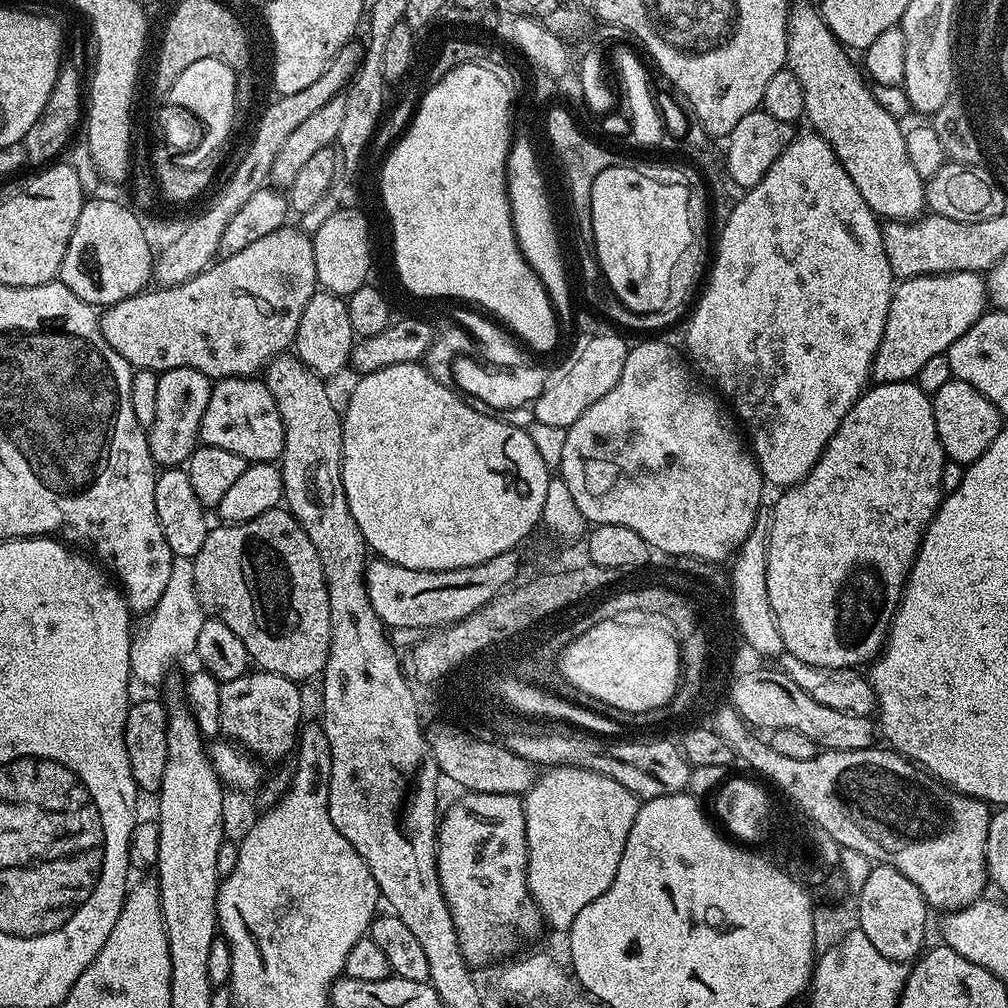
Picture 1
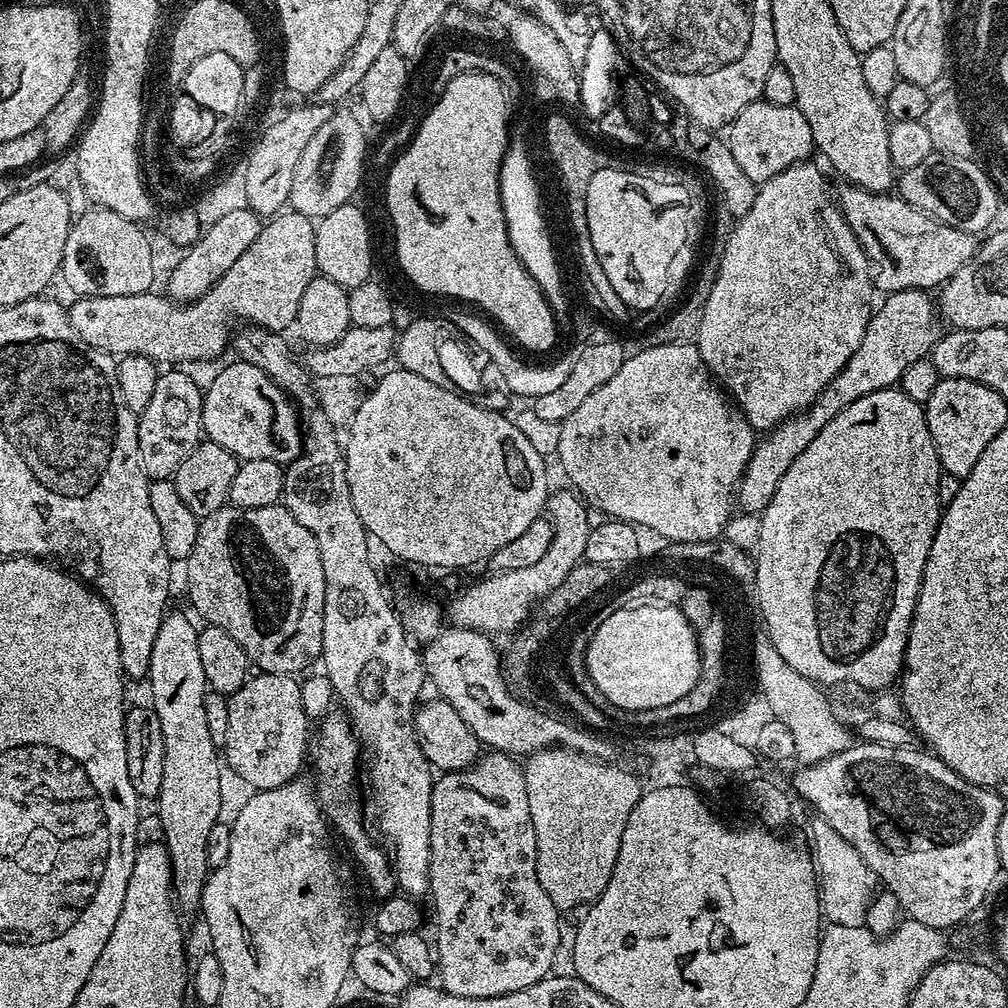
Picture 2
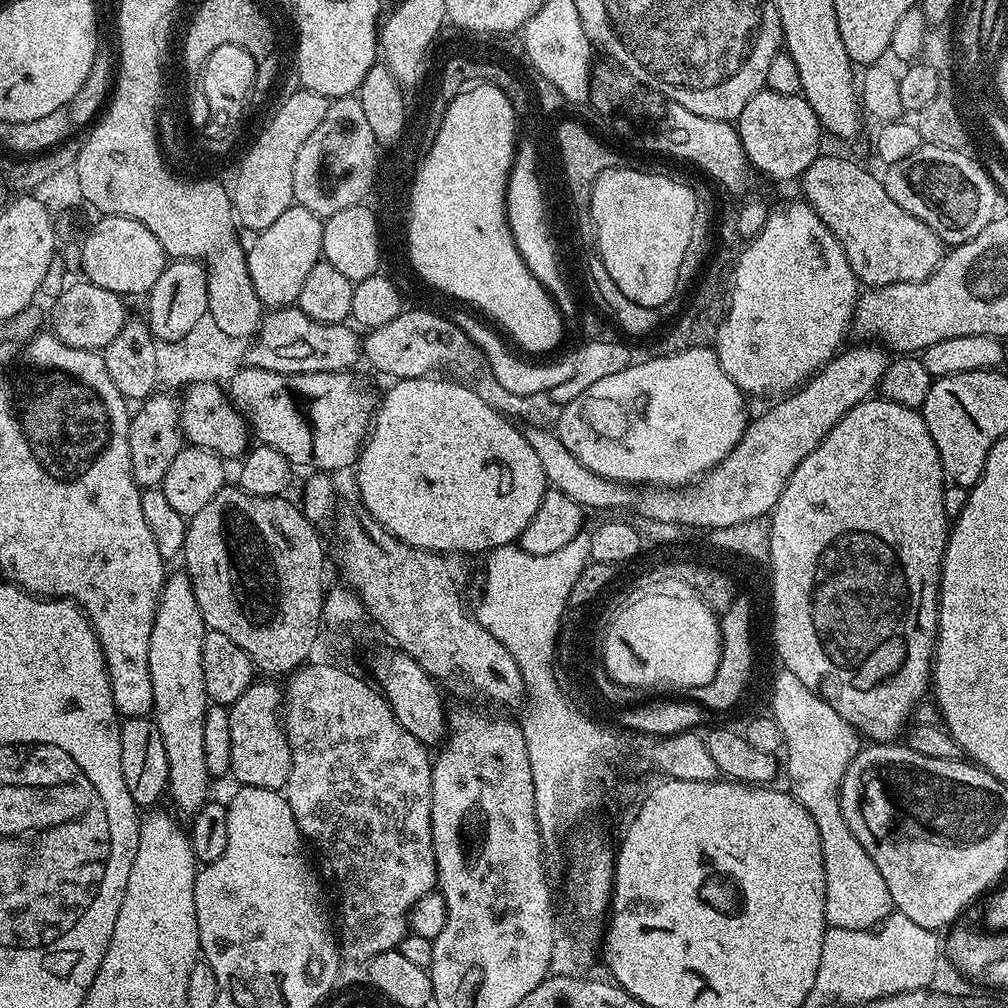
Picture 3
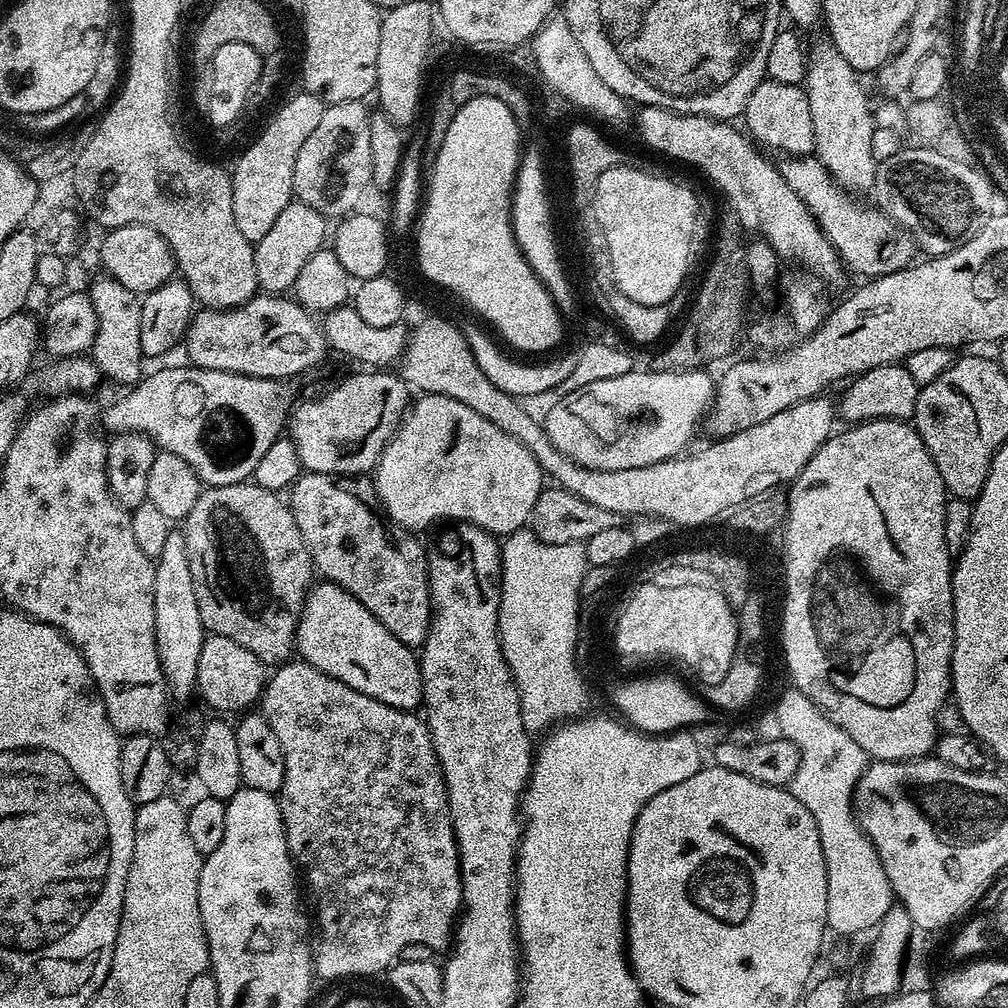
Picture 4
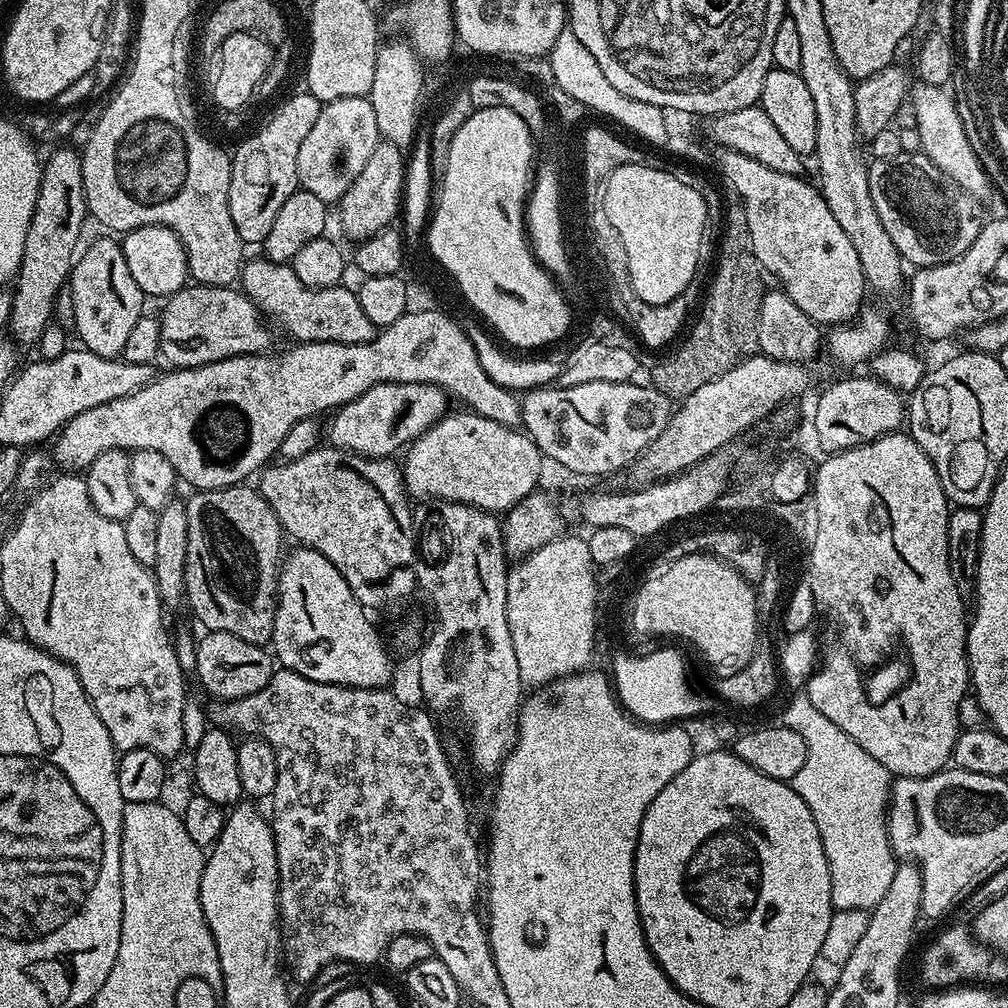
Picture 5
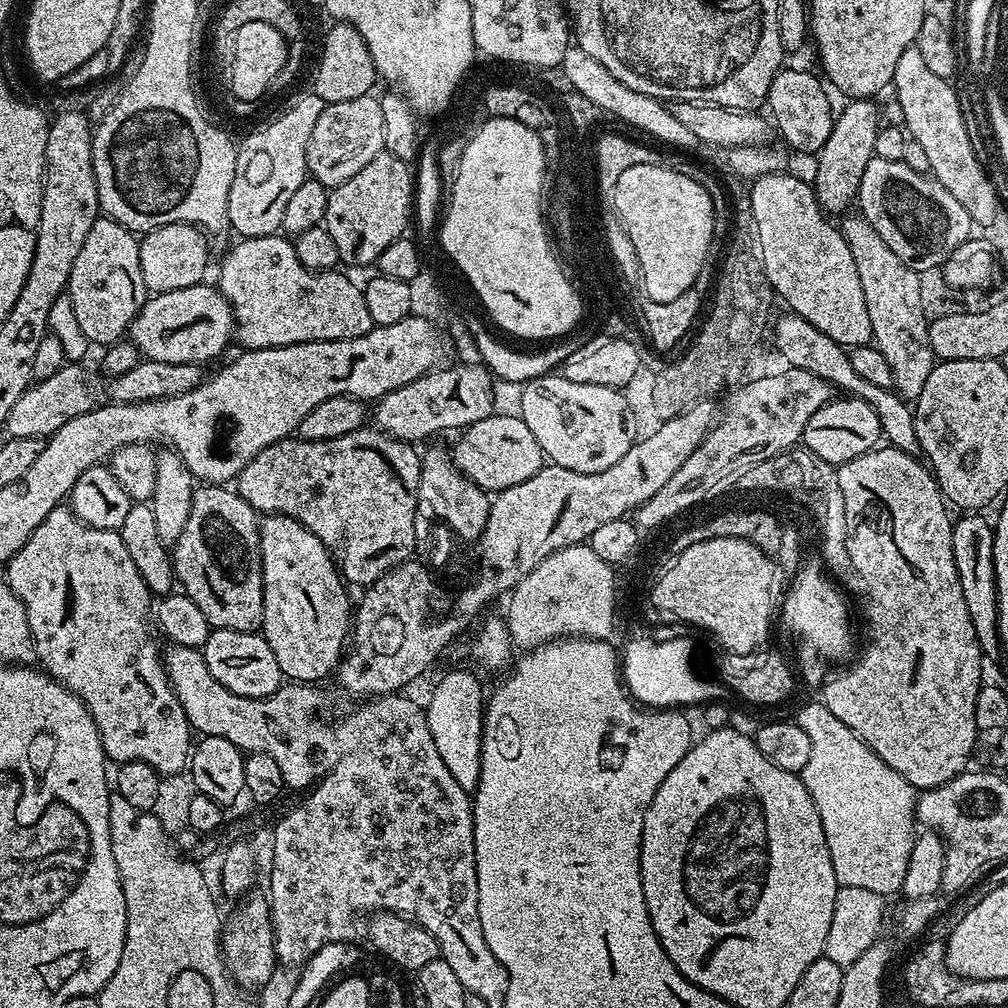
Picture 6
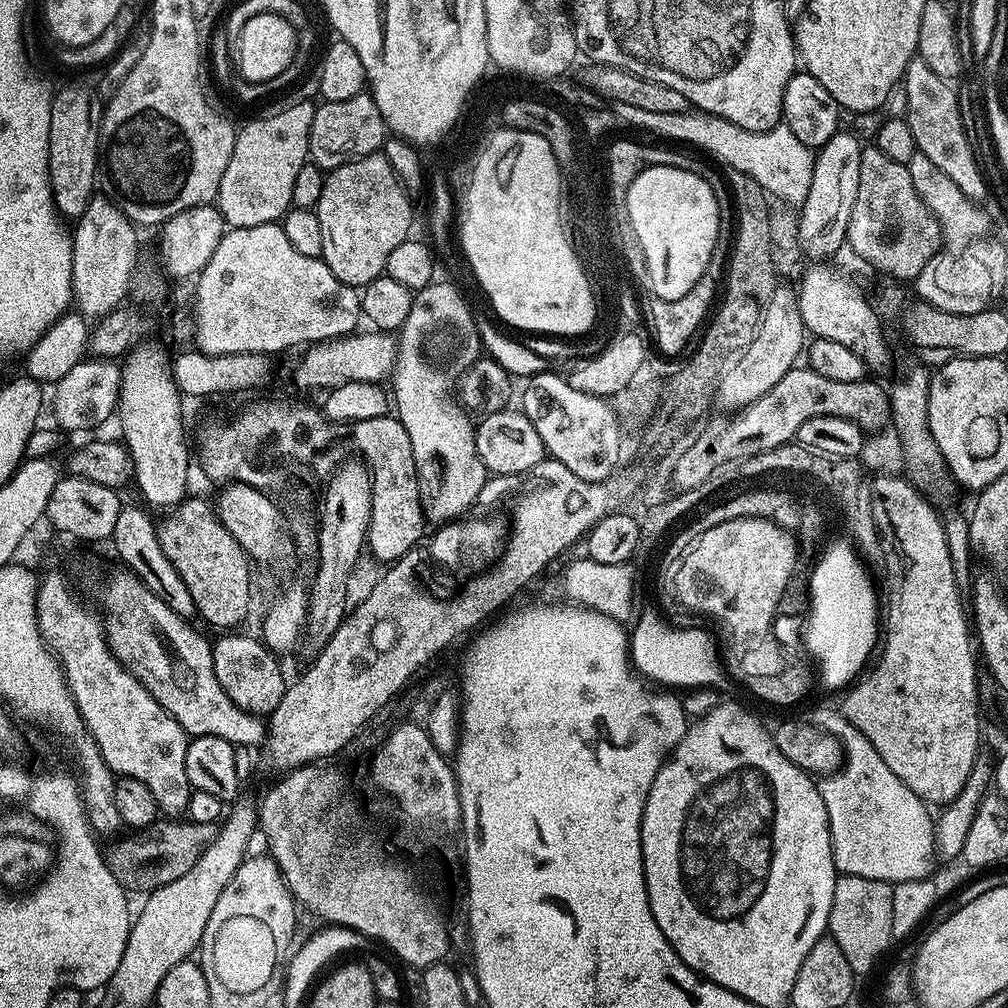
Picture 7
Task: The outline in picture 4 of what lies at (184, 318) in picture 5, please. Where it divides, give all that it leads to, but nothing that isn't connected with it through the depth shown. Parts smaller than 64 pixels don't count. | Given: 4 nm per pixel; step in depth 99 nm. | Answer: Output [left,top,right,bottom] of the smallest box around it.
[182,294,329,380]

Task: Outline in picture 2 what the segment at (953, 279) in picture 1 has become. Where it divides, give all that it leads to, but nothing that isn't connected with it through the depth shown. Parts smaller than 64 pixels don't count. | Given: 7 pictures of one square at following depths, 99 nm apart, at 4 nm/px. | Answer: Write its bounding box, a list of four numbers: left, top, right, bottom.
[738,288,942,514]

